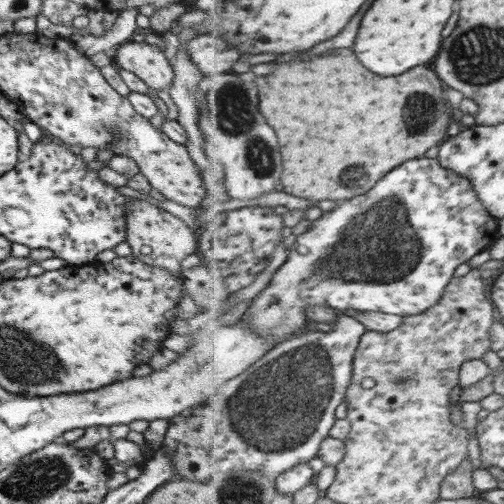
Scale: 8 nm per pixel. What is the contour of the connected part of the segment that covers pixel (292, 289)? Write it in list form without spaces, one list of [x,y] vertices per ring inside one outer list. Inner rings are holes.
[[[424,156],[405,162],[404,166],[394,169],[390,176],[382,178],[382,182],[378,182],[378,186],[374,190],[370,190],[370,194],[346,200],[342,204],[338,202],[335,209],[325,212],[319,219],[313,221],[313,225],[308,229],[308,232],[298,236],[291,251],[288,252],[289,259],[273,275],[271,283],[253,299],[253,305],[242,315],[243,321],[252,325],[253,329],[257,330],[261,336],[265,336],[267,340],[273,340],[273,342],[278,342],[276,345],[280,345],[282,342],[293,339],[296,331],[306,328],[306,312],[311,306],[328,305],[340,310],[353,308],[359,311],[382,311],[405,317],[414,317],[417,314],[426,313],[428,309],[432,309],[444,298],[446,289],[449,288],[449,284],[456,276],[458,266],[466,264],[480,252],[490,251],[492,246],[502,238],[498,221],[499,219],[481,201],[474,183],[465,175],[458,174],[455,170],[446,167],[439,158]]]

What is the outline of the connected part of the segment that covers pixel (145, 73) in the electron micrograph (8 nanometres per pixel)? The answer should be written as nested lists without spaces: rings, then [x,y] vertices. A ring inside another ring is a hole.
[[[130,39],[112,55],[114,63],[139,76],[150,88],[168,89],[173,83],[173,66],[156,46]]]

